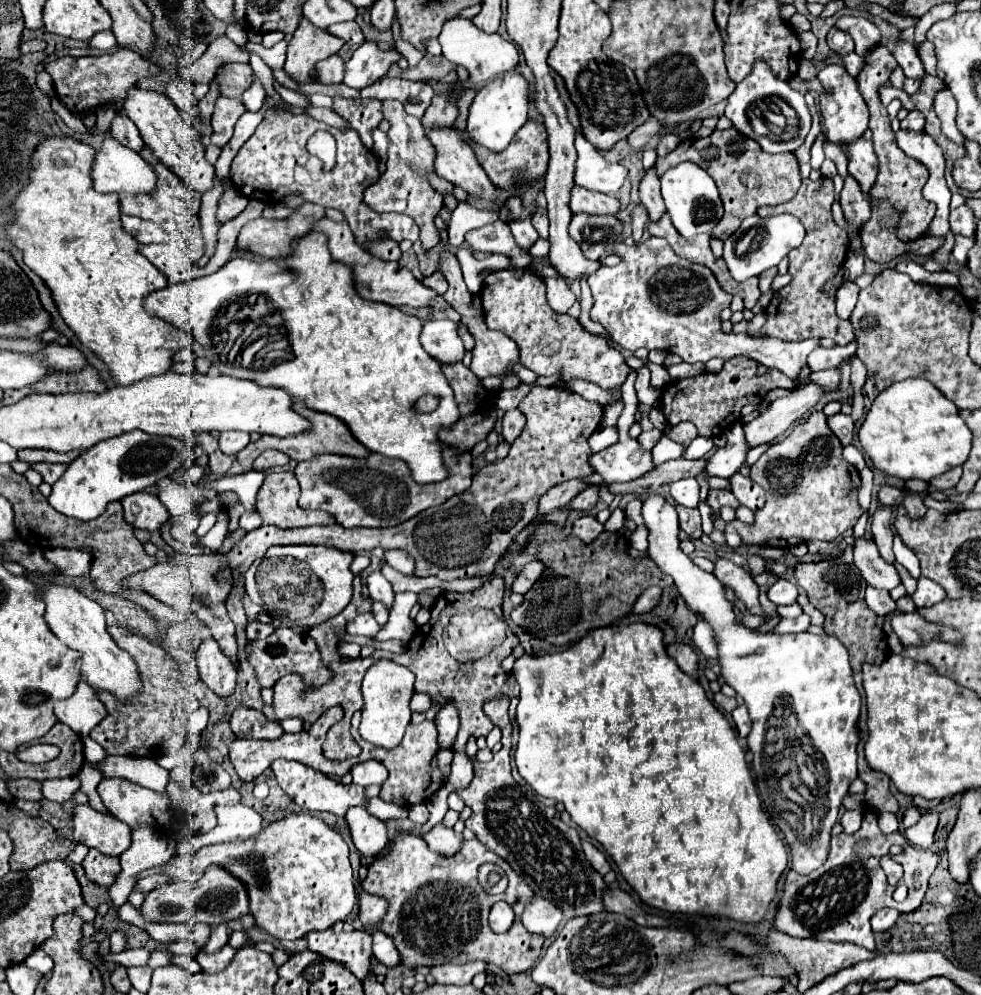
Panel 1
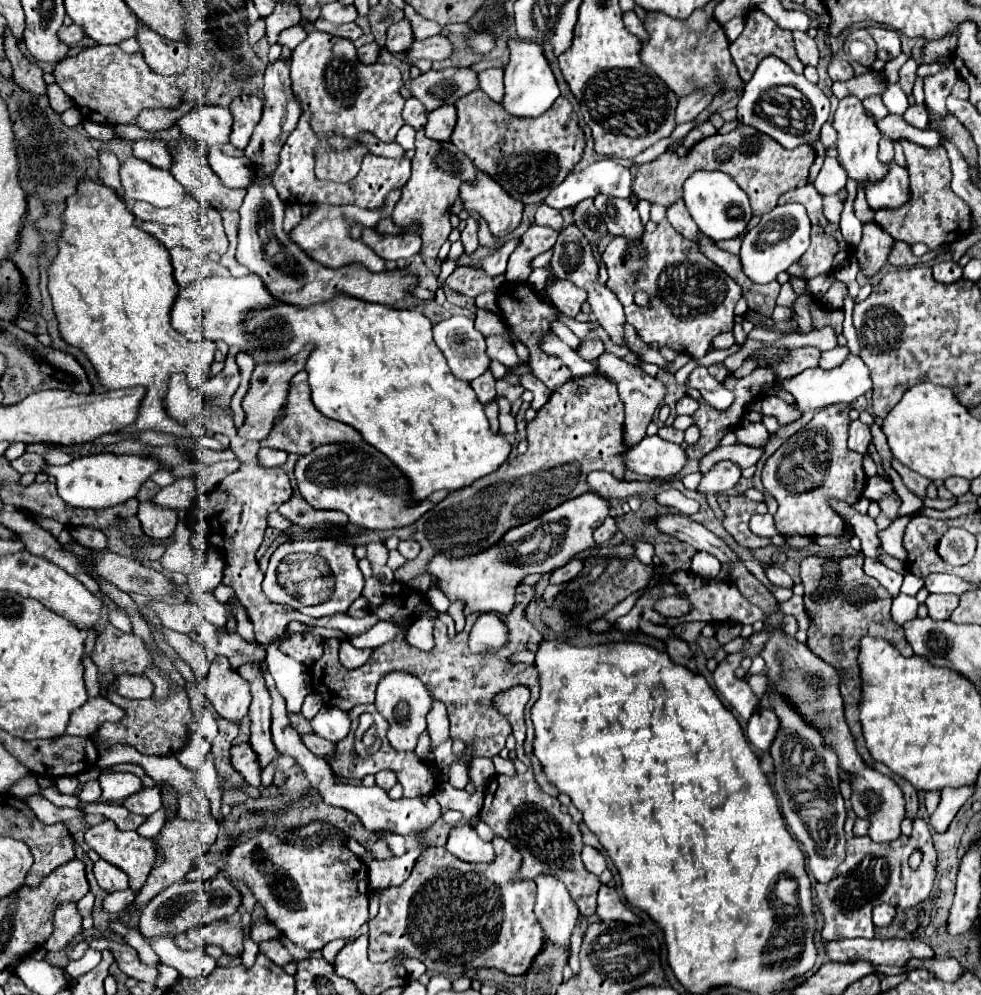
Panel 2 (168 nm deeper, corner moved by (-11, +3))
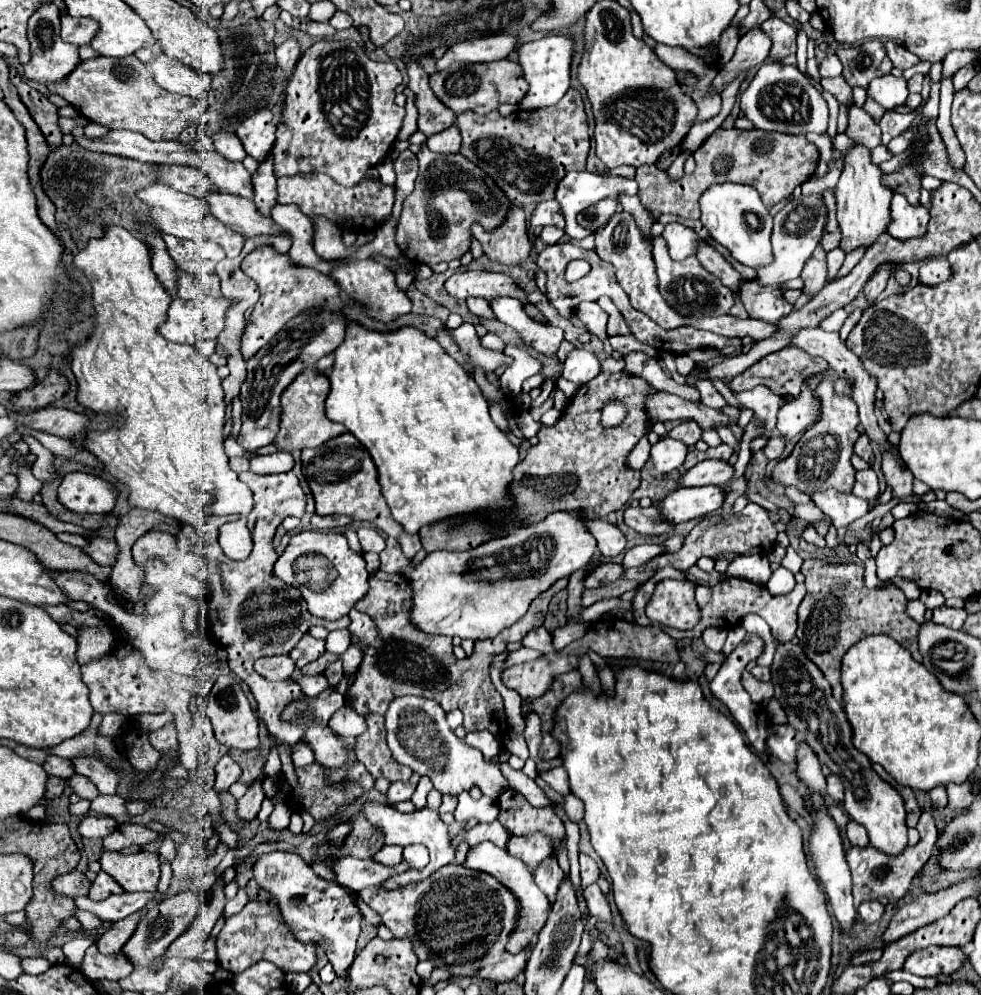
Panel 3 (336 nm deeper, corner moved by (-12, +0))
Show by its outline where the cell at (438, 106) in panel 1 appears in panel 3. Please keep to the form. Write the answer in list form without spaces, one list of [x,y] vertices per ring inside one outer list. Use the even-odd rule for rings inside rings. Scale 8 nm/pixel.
[[[453,125],[437,135],[431,135],[427,139],[427,147],[431,151],[437,151],[437,153],[443,153],[443,155],[451,155],[451,153],[459,153],[459,147],[461,147],[461,135],[459,135],[459,129]]]

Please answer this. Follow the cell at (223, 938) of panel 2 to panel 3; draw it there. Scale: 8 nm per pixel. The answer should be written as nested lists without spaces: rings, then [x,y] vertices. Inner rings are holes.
[[[249,901],[241,913],[231,915],[225,921],[225,927],[216,939],[218,963],[233,975],[243,973],[257,961],[271,961],[283,973],[309,973],[317,963],[317,943],[301,943],[295,939],[289,927],[285,927],[277,905],[265,901]]]

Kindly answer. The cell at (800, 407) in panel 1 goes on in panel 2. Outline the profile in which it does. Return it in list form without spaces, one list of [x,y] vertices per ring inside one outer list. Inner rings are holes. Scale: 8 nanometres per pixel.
[[[742,442],[732,444],[732,446],[724,446],[724,448],[716,448],[700,460],[700,472],[702,474],[708,472],[720,460],[732,460],[732,462],[740,464],[740,468],[748,468],[760,460],[760,456],[764,454],[764,448],[766,448],[764,444],[762,446],[748,446]]]

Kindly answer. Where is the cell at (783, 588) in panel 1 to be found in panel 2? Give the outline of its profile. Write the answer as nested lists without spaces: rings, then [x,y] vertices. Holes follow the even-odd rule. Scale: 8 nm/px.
[[[768,566],[766,576],[774,586],[782,586],[782,588],[792,588],[794,586],[792,576],[788,572],[784,572],[780,566]]]

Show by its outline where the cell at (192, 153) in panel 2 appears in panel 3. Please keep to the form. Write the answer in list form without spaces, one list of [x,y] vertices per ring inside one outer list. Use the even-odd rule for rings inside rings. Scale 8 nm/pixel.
[[[213,191],[207,195],[207,203],[215,219],[231,227],[235,233],[243,235],[245,239],[257,235],[289,235],[283,227],[279,227],[271,217],[261,215],[249,199]]]

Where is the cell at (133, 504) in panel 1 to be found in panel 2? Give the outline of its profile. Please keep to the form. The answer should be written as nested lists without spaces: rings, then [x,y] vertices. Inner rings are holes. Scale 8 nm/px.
[[[144,500],[140,502],[140,508],[138,508],[138,520],[142,522],[142,530],[146,536],[154,540],[164,540],[172,536],[178,516],[172,508],[158,506],[152,500]]]

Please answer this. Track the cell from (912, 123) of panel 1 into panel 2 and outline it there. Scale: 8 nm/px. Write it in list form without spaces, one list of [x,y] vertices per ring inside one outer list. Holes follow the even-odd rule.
[[[924,98],[916,100],[914,106],[910,106],[906,112],[904,112],[904,118],[906,122],[910,122],[912,126],[920,128],[920,130],[926,130],[928,128],[928,114],[926,114],[926,108],[924,108]]]

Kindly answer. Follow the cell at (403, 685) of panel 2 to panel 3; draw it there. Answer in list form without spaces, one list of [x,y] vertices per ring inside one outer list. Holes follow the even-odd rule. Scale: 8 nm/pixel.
[[[399,697],[389,705],[385,725],[393,759],[411,767],[417,775],[429,777],[433,787],[443,795],[459,795],[471,787],[479,787],[483,795],[499,797],[509,787],[497,763],[485,761],[479,749],[469,747],[449,729],[445,711],[437,705],[437,701],[425,697]]]

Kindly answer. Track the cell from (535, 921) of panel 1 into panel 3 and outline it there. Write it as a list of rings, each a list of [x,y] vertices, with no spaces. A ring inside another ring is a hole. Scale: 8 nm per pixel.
[[[553,855],[547,857],[547,859],[543,859],[543,861],[535,867],[533,875],[535,875],[537,887],[539,887],[541,891],[545,891],[551,901],[555,901],[559,883],[561,883],[561,879],[563,879],[563,875],[565,875],[563,869],[559,867],[557,859],[553,859]]]

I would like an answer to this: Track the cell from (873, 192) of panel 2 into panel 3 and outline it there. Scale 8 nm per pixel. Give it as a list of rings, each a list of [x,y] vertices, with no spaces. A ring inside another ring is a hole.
[[[895,193],[891,201],[891,219],[893,221],[889,225],[889,235],[899,241],[907,241],[925,235],[929,223],[929,211],[923,205],[919,207],[909,205],[905,195]]]

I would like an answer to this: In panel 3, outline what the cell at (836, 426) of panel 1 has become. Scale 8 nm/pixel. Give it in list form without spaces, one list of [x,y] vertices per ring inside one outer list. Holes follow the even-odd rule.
[[[861,435],[861,437],[857,439],[857,443],[855,443],[855,453],[857,453],[861,459],[865,459],[867,463],[873,463],[873,449],[871,449],[871,445],[869,445],[869,437],[867,437],[867,435]]]

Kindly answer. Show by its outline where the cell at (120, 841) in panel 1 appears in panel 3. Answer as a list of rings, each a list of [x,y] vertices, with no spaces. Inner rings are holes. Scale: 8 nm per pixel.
[[[105,851],[101,853],[101,869],[117,879],[127,893],[155,891],[159,883],[159,857],[149,851],[139,851],[139,855]]]

